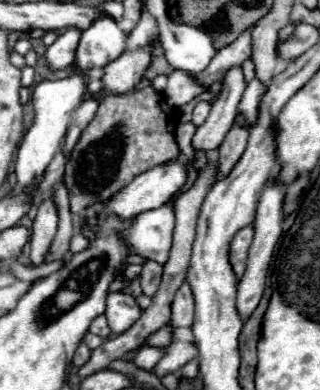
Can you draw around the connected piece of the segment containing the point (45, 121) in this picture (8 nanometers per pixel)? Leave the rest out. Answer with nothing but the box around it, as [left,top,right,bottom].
[16,69,86,191]

